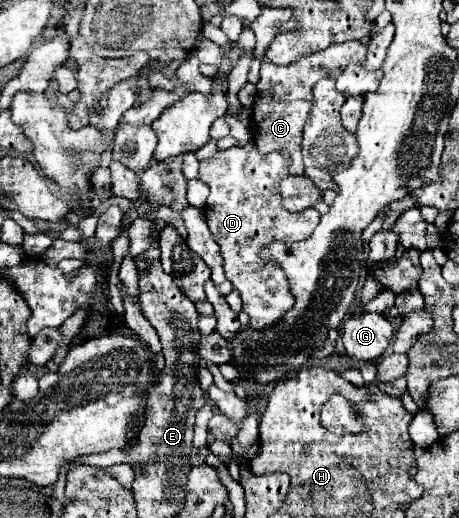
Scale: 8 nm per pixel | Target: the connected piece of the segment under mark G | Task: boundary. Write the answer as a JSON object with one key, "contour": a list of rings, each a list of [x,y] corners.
{"contour":[[[383,314],[351,316],[343,322],[341,340],[347,354],[361,362],[381,358],[393,338],[393,324]]]}

